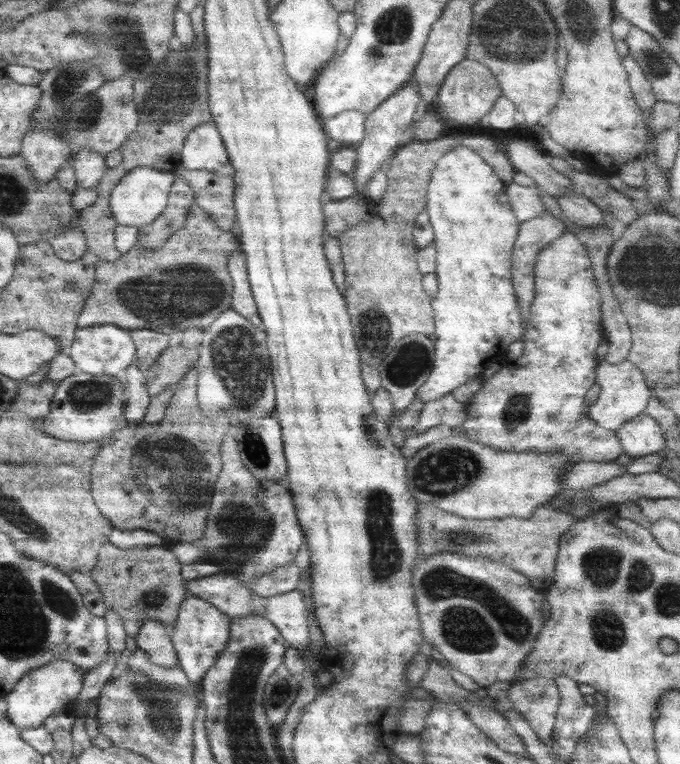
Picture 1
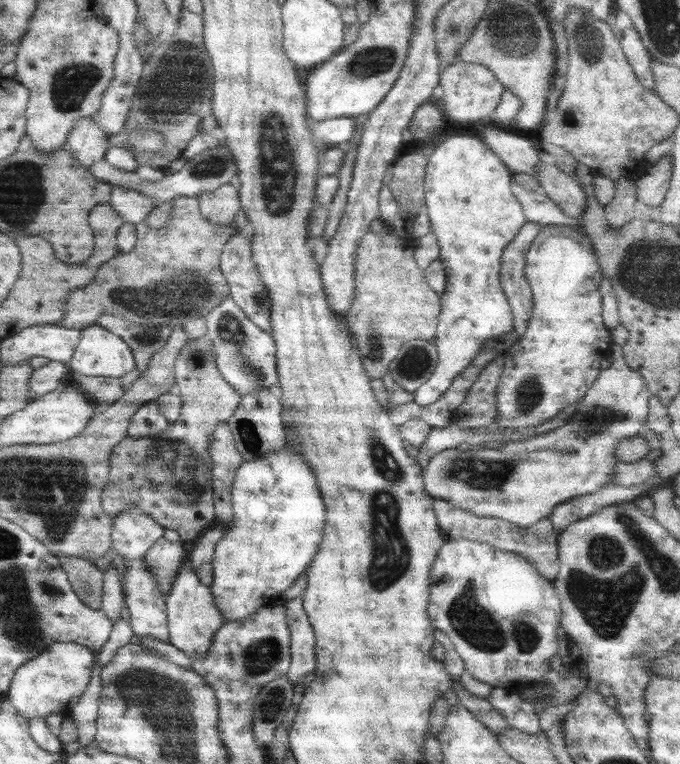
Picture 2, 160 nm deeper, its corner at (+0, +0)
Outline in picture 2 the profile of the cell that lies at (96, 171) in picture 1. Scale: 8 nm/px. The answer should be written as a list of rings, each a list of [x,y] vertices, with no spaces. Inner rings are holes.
[[[83,116],[67,134],[67,148],[81,165],[89,168],[105,158],[110,142],[94,116]]]

